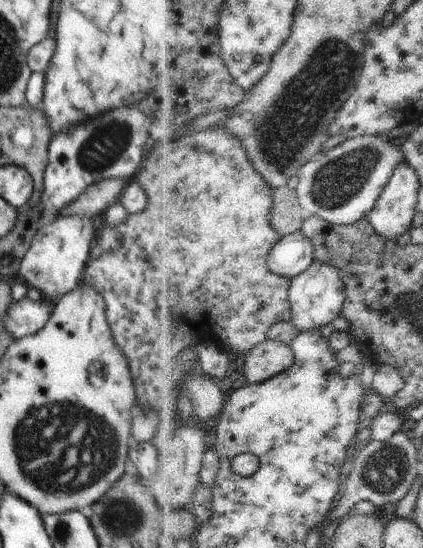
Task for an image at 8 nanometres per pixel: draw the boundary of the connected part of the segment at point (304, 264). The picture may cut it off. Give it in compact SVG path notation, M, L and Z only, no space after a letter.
M303 231L285 237L271 253L270 266L277 274L296 279L316 261L317 247Z

